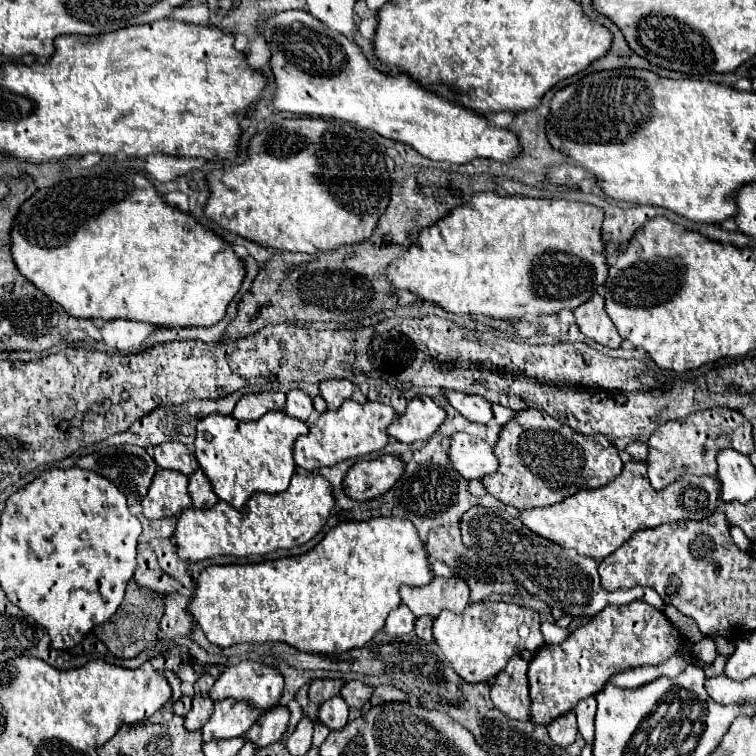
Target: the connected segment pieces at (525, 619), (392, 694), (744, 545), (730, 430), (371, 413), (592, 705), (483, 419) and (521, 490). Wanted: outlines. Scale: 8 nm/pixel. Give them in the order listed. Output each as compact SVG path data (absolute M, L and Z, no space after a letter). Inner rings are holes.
M477 602L469 604L461 614L441 612L433 620L433 638L441 652L447 656L451 668L467 682L491 682L509 658L521 650L541 648L543 634L539 630L539 614L531 608L523 608L507 602Z
M385 684L385 686L377 686L373 690L373 696L371 696L371 706L377 706L377 704L383 704L383 702L403 702L403 700L409 700L409 696L391 686L391 684Z
M731 525L730 526L730 534L731 534L736 546L740 550L743 550L744 552L748 552L749 547L750 547L750 541L745 536L744 532L739 527Z
M727 406L695 412L691 416L685 416L683 420L663 424L651 434L647 446L649 446L645 460L647 476L655 490L663 490L667 484L675 482L685 472L695 476L715 476L717 472L715 456L721 448L733 448L745 456L749 456L755 450L749 420L743 418L737 410L731 410Z
M345 400L339 410L327 410L321 414L315 424L309 426L305 436L299 436L293 444L293 458L299 468L315 472L323 466L333 466L347 458L365 456L381 450L387 444L387 426L397 418L395 410L381 402L365 402L357 404L353 400Z
M589 696L579 700L575 714L577 719L578 730L581 736L585 738L587 744L591 744L594 740L594 720L597 710L597 702L595 696Z
M447 390L447 400L449 400L449 404L451 404L457 412L461 412L461 414L463 414L467 420L471 420L471 422L487 424L487 422L493 418L491 404L489 404L485 398Z
M535 408L519 412L501 430L495 454L501 466L483 482L489 494L517 510L553 506L583 488L599 488L619 476L623 468L617 448L603 434L577 434L567 424Z

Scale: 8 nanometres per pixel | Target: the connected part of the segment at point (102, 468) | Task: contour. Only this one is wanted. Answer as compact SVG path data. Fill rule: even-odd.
M111 446L111 448L95 450L95 452L87 454L87 456L77 458L77 466L85 468L85 470L93 470L93 472L109 478L111 482L115 482L117 488L127 496L129 506L143 500L143 496L149 490L151 478L153 478L155 470L157 470L155 460L149 456L149 452L145 448L139 448L139 446Z

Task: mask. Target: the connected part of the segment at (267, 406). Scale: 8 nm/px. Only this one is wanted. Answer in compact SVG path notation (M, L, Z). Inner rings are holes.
M259 392L259 394L245 394L235 410L233 416L237 420L259 420L263 414L271 410L283 410L285 394L283 392Z

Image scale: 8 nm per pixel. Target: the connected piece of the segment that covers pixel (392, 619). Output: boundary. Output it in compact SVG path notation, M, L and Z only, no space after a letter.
M399 604L399 608L395 608L389 616L387 616L387 622L385 622L385 632L391 632L395 636L399 634L409 634L415 626L415 616L413 612L405 606L405 604Z

